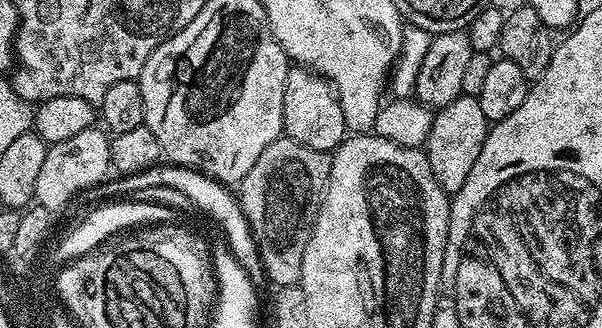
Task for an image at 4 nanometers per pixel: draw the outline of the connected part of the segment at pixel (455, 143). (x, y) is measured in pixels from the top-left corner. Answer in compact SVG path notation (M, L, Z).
M462 93L457 100L438 107L434 111L435 119L427 133L425 153L429 160L429 168L433 168L433 176L437 184L441 184L448 196L454 196L465 184L473 164L477 164L477 156L481 156L481 148L487 139L489 123L485 112L481 112L478 97Z

